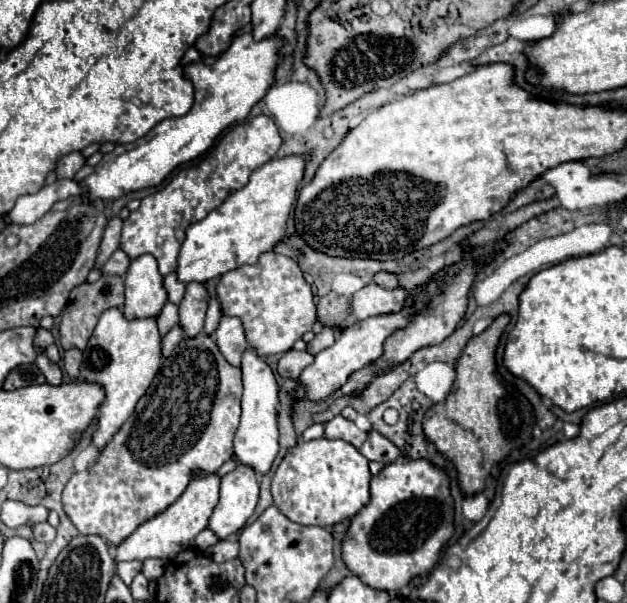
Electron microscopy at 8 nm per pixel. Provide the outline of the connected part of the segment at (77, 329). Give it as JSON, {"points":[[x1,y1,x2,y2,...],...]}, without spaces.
{"points":[[101,276,95,284,77,286,71,292,69,304,65,306,65,310,61,314,61,328,59,328,61,348,63,350,71,350,71,348,83,350,93,334,93,328,95,328,101,312,107,308,121,308,123,302,125,302,125,296,123,296,123,278,121,276]]}

